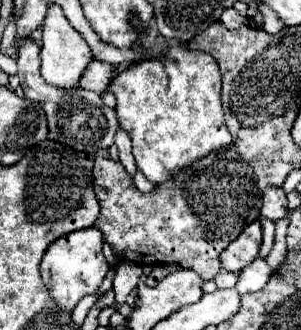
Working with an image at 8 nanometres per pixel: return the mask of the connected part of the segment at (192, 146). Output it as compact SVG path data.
M180 45L170 47L162 57L172 57L172 61L170 59L140 61L134 67L122 71L110 85L118 101L116 103L118 123L130 135L132 141L136 167L154 185L172 179L174 175L178 175L178 171L206 157L210 151L226 149L232 143L232 135L224 125L224 113L220 105L220 69L214 57L200 51L184 49Z

